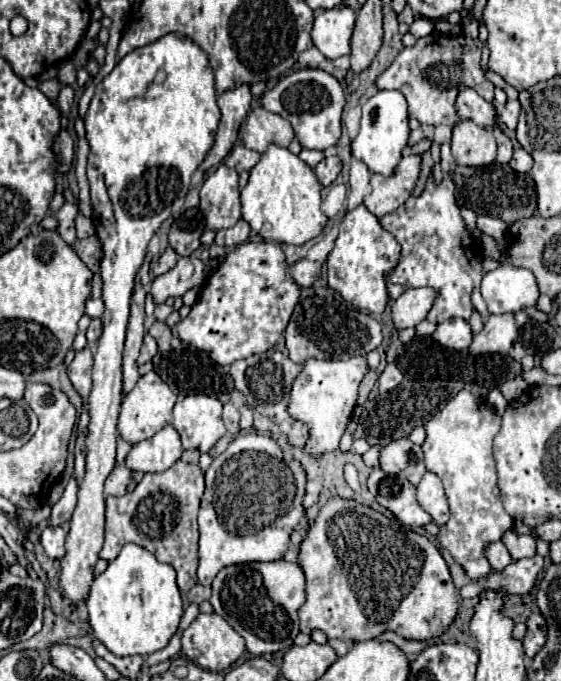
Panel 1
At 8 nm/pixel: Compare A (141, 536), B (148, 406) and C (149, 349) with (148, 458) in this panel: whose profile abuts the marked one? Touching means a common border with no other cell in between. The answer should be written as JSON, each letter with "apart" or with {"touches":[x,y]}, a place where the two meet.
{"A":{"touches":[161,471]},"B":{"touches":[152,435]},"C":"apart"}

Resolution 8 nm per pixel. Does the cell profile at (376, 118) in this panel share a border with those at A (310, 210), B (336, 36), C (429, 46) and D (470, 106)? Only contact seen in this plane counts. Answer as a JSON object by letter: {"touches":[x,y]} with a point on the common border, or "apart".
{"A":"apart","B":"apart","C":{"touches":[402,94]},"D":"apart"}

